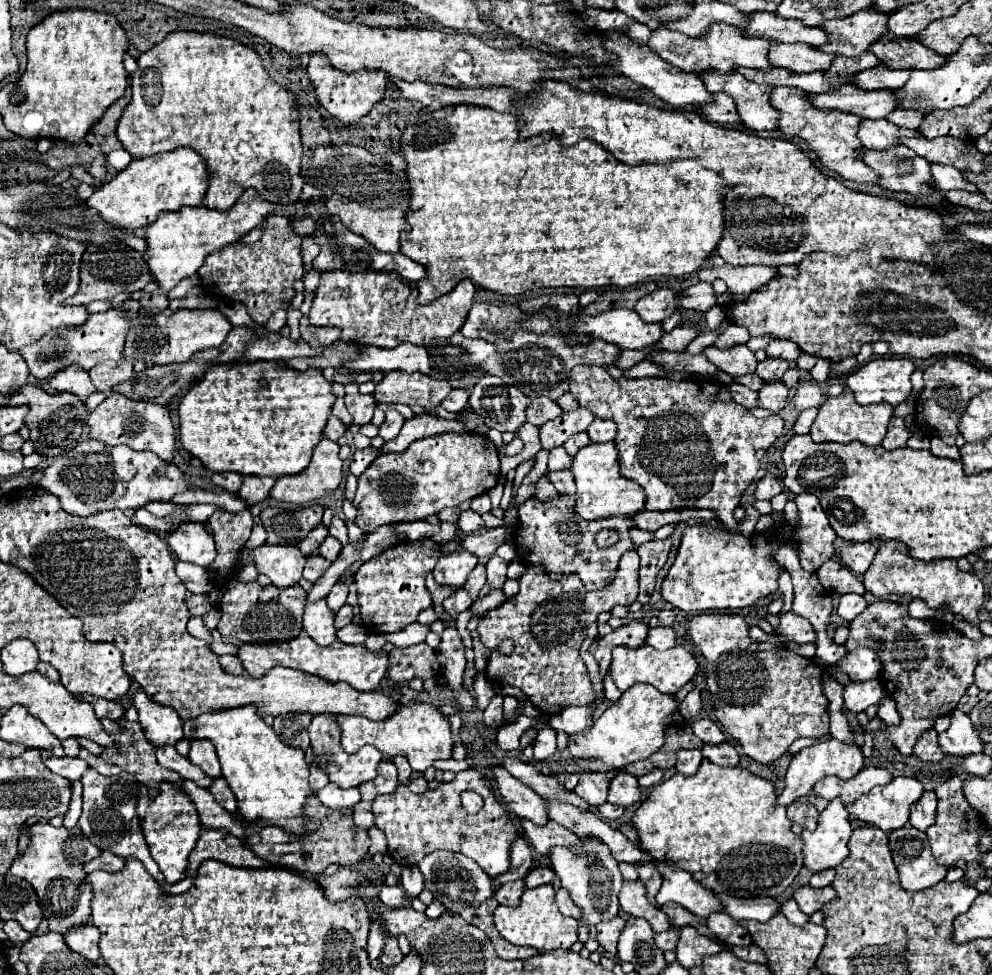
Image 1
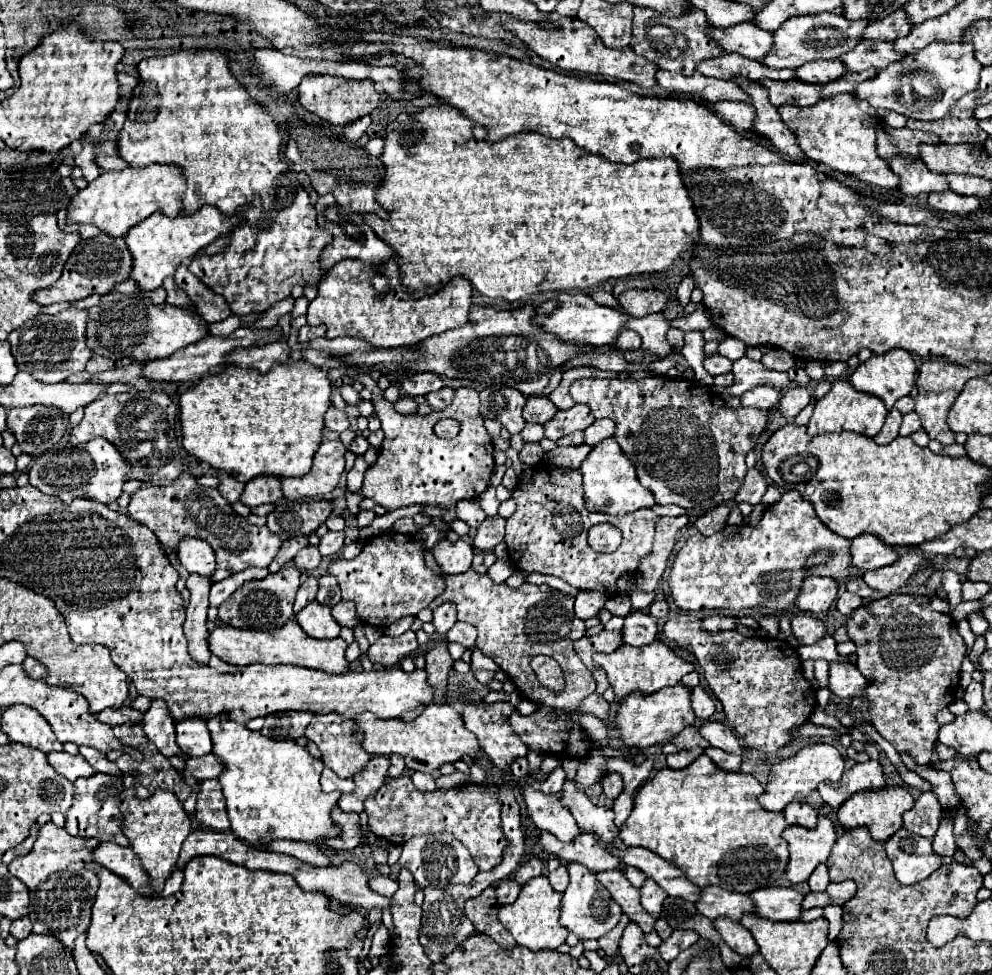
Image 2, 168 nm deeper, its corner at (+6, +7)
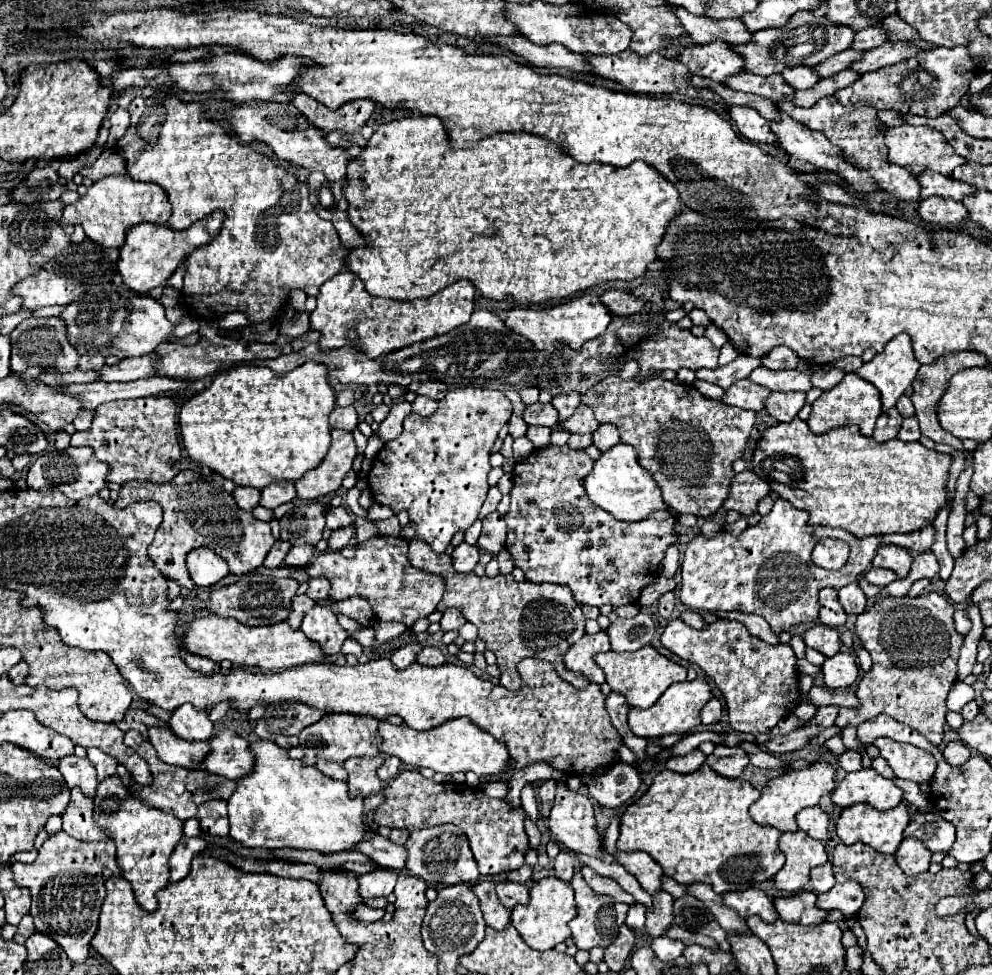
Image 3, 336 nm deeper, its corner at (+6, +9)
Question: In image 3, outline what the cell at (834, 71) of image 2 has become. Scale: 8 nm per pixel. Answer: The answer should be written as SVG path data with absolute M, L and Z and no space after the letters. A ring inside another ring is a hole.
M812 67L784 69L782 77L784 77L784 81L788 85L792 85L792 89L810 89L818 81L818 75L816 75L816 71Z

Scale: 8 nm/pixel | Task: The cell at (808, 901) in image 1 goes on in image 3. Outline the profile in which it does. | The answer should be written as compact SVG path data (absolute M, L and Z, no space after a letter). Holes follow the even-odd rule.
M846 881L846 883L836 883L828 893L818 895L816 905L820 909L838 909L846 917L856 917L860 907L864 905L864 891L856 881Z

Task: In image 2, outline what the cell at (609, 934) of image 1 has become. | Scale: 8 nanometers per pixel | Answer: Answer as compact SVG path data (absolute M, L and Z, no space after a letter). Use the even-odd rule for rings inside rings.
M622 915L622 917L620 917L620 923L618 923L608 935L604 935L604 937L598 939L598 945L606 951L606 955L614 955L614 953L618 951L618 941L620 941L620 937L622 937L628 921L630 921L630 919L628 919L626 915Z

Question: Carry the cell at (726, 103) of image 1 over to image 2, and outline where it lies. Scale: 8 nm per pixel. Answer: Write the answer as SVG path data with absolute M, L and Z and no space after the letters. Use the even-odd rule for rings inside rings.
M724 101L724 103L716 103L714 111L716 111L716 115L720 115L728 125L732 125L738 131L750 131L752 129L754 107L750 107L748 103Z

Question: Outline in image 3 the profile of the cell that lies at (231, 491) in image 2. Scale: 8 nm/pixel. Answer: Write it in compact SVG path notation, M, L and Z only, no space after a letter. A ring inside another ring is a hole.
M236 487L234 499L240 505L240 509L252 511L254 507L260 505L260 491L258 489L252 489L252 487Z

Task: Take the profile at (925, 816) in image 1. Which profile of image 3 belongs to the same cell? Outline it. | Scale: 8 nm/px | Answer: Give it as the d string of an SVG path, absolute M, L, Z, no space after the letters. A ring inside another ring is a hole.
M914 813L904 837L920 839L932 853L948 853L956 839L956 829L952 823L944 821L938 813Z

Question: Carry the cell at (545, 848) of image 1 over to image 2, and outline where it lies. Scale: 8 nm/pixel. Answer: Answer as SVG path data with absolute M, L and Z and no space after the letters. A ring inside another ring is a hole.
M538 831L536 841L542 851L558 857L560 861L578 861L596 873L606 869L624 869L624 863L602 849L590 833L580 833L572 843L560 843L560 839L548 835L548 831Z

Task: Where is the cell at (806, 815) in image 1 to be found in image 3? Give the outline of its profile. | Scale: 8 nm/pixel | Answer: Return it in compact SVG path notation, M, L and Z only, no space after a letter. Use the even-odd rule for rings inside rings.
M820 807L802 809L796 815L796 821L798 821L798 829L808 833L812 839L828 841L828 837L830 837L830 829L828 829L830 819L828 819L828 815Z

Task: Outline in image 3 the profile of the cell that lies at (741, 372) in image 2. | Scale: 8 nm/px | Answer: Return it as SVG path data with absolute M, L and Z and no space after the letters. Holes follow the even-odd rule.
M758 367L750 373L750 381L758 383L758 385L764 385L768 387L770 391L810 391L812 383L810 383L810 377L812 373L816 373L820 367L808 367L806 371L798 371L798 369L792 369L792 371L770 371L766 367Z

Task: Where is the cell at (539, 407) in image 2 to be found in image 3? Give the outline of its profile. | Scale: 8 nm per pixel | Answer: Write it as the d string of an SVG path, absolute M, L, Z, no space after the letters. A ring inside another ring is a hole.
M534 403L534 405L528 405L526 411L524 411L524 421L528 425L546 425L546 427L554 427L558 423L558 413L556 409L546 403Z

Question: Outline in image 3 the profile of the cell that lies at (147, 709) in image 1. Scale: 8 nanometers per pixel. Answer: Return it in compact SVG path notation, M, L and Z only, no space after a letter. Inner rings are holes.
M152 727L150 743L154 745L158 757L168 765L178 765L186 769L198 769L204 757L210 753L210 745L204 741L180 741L170 729Z

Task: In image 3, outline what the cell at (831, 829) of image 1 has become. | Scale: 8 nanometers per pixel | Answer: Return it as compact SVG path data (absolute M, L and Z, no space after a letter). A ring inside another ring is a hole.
M804 831L784 833L778 847L786 855L784 867L774 875L774 887L780 891L802 891L810 881L810 869L828 861L824 843L808 837Z

